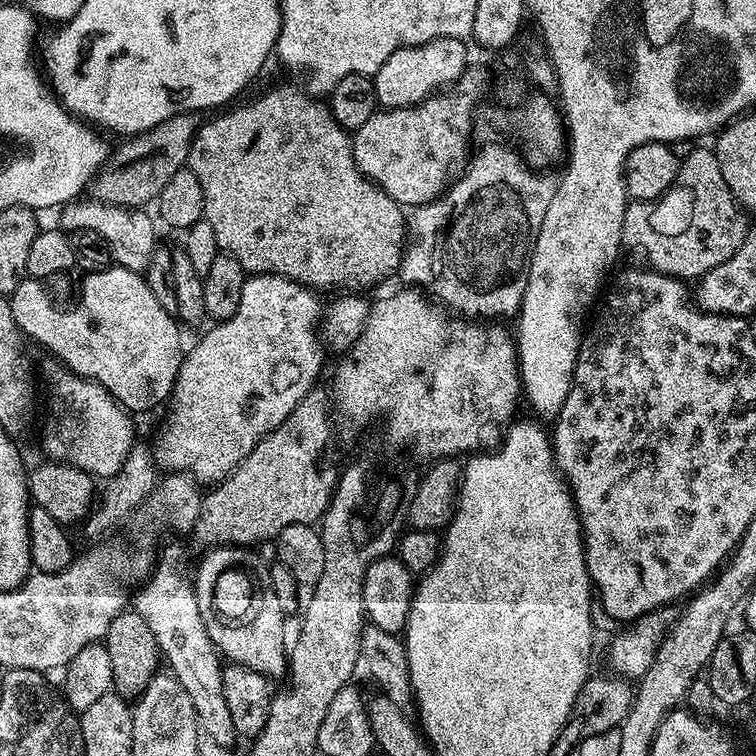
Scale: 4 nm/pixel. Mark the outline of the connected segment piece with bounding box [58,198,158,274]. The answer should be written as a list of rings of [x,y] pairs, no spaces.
[[[77,198],[59,209],[60,221],[58,224],[63,231],[69,234],[78,230],[94,230],[94,234],[102,234],[102,238],[106,238],[106,242],[112,248],[113,261],[119,267],[144,274],[147,273],[150,258],[158,247],[156,228],[146,213],[147,211],[138,208],[123,208],[101,200]]]

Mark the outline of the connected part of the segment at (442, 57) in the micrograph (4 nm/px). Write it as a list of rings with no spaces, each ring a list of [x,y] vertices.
[[[434,38],[418,46],[394,50],[376,71],[376,102],[381,109],[409,108],[435,96],[437,92],[455,84],[465,68],[469,67],[468,48],[458,38]]]

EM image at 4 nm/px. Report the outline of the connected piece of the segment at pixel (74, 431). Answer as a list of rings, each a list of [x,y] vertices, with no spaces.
[[[56,362],[49,366],[42,388],[48,391],[48,413],[44,416],[44,433],[40,436],[40,444],[48,455],[45,457],[52,462],[73,464],[94,478],[118,475],[137,443],[136,428],[128,409],[98,382],[69,372]]]

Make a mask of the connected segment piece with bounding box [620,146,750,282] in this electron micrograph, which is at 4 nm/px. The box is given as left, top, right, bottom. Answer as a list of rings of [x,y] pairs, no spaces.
[[[693,147],[689,156],[680,162],[680,175],[675,184],[649,207],[644,202],[632,202],[625,207],[622,234],[620,235],[625,249],[633,248],[645,256],[647,267],[653,268],[667,276],[674,276],[685,282],[695,281],[706,275],[714,266],[722,266],[726,258],[730,258],[742,246],[748,236],[749,217],[743,208],[730,194],[730,186],[726,186],[726,178],[722,178],[722,170],[718,170],[718,158],[711,147]]]

